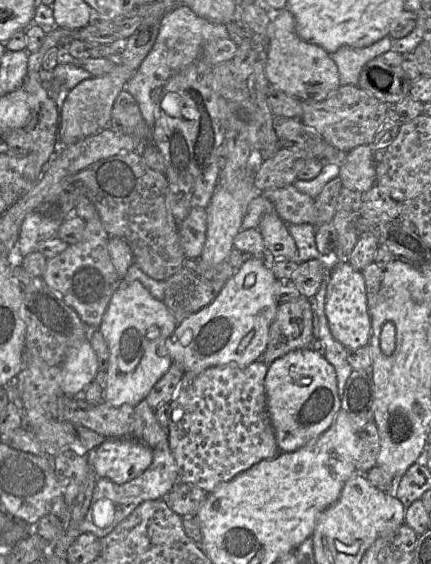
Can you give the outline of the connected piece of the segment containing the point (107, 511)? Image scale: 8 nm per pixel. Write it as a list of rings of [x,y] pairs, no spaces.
[[[169,442],[161,444],[160,448],[153,450],[150,466],[137,478],[120,485],[108,478],[97,479],[91,504],[79,527],[80,533],[90,532],[100,539],[105,537],[142,502],[166,498],[177,482],[178,469]]]

